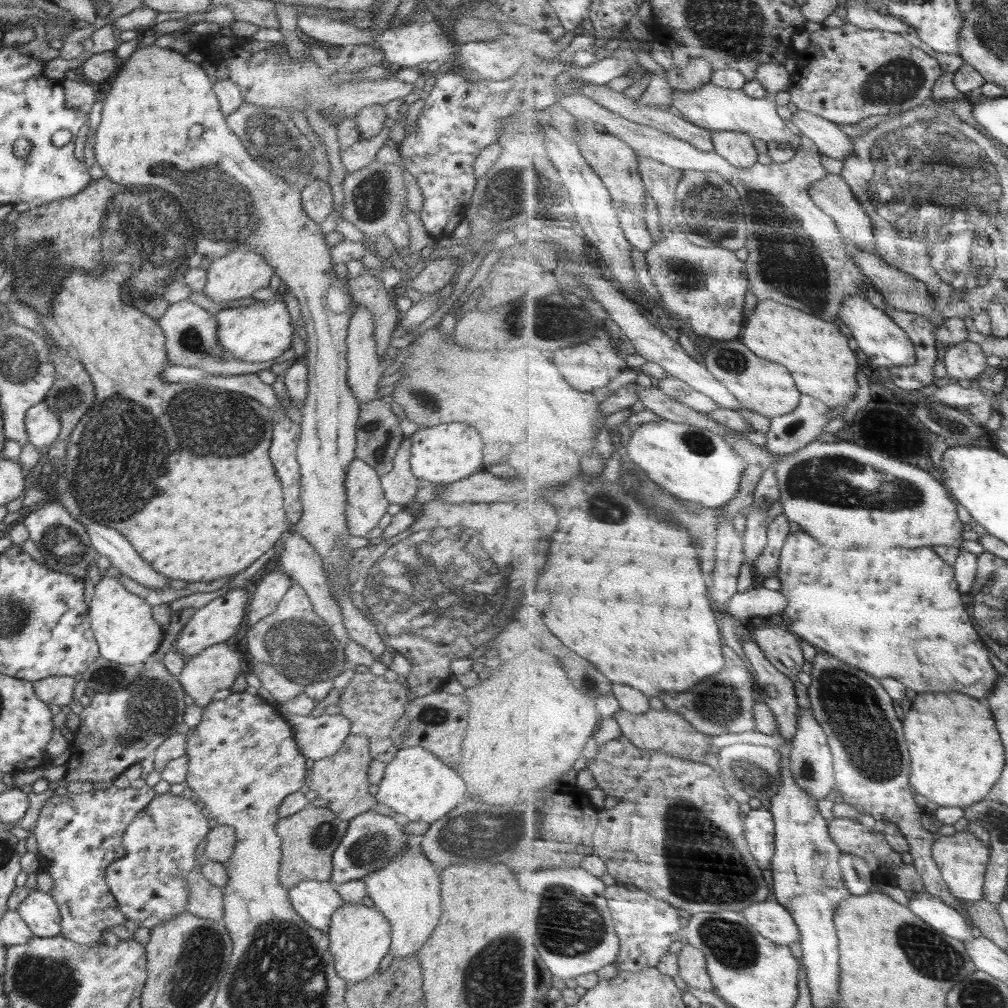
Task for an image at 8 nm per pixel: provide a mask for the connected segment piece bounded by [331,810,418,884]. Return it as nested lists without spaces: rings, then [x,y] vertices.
[[[377,810],[363,812],[349,820],[346,834],[333,852],[331,881],[342,884],[361,880],[363,876],[382,868],[394,857],[399,857],[408,845],[414,846],[418,838],[404,833],[403,826],[394,817],[379,814]]]

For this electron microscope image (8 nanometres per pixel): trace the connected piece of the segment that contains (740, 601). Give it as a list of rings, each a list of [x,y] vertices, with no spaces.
[[[754,588],[739,592],[731,600],[728,613],[746,621],[756,617],[768,617],[786,612],[790,606],[788,597],[781,590]]]

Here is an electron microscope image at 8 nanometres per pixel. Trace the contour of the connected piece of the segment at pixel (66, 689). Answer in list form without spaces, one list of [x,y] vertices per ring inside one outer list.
[[[54,676],[33,682],[36,696],[48,704],[57,704],[67,710],[68,705],[73,701],[74,687],[76,685],[74,677]]]

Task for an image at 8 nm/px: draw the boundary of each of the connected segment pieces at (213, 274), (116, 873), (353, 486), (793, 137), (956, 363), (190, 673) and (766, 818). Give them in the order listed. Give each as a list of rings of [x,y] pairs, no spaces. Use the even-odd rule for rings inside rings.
[[[239,244],[236,248],[233,248],[233,251],[224,256],[212,258],[210,268],[207,270],[207,283],[203,290],[206,296],[216,304],[215,308],[208,309],[212,314],[216,314],[220,309],[230,307],[228,305],[221,306],[219,302],[250,297],[255,290],[269,286],[274,272],[266,264],[266,260],[262,259],[262,256],[247,244]]]
[[[169,791],[162,795],[156,794],[146,808],[132,820],[127,826],[121,842],[124,854],[114,860],[105,872],[106,888],[110,890],[110,896],[116,899],[119,909],[128,919],[139,924],[140,927],[151,929],[154,925],[162,924],[180,913],[190,913],[186,908],[190,891],[188,891],[185,876],[194,867],[201,864],[202,861],[196,859],[196,848],[210,829],[209,815],[197,800],[170,794]]]
[[[355,458],[347,466],[345,487],[347,532],[364,537],[391,511],[381,487],[381,477],[372,466]]]
[[[710,81],[702,88],[691,91],[673,89],[672,109],[684,116],[690,122],[712,131],[734,130],[744,132],[764,142],[790,142],[796,150],[801,148],[802,135],[788,120],[778,113],[778,104],[769,97],[758,98],[750,96],[744,89],[734,90],[722,88]]]
[[[966,341],[950,346],[944,362],[952,380],[970,382],[973,378],[980,379],[988,368],[989,353],[981,344]]]
[[[226,643],[214,644],[194,656],[194,660],[185,660],[184,669],[176,677],[182,686],[184,694],[194,699],[195,705],[203,709],[212,702],[212,696],[219,691],[230,690],[238,675],[242,673],[240,658],[234,649],[229,648]]]
[[[766,807],[752,809],[745,820],[749,845],[763,869],[772,868],[776,854],[776,822],[774,814]]]

